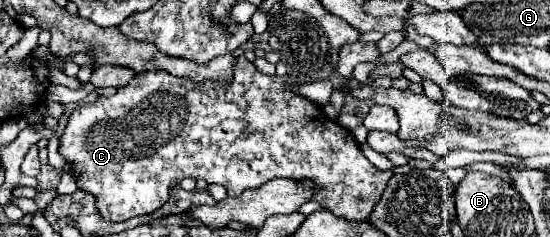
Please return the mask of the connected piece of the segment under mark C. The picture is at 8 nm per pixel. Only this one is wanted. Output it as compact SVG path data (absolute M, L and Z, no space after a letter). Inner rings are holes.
M239 57L235 61L235 77L233 77L233 83L229 85L193 85L191 81L185 81L185 79L179 79L179 77L171 77L169 73L165 71L149 71L149 73L141 73L141 75L135 75L129 85L117 89L115 95L111 97L97 97L89 103L83 103L81 107L77 107L71 115L69 115L69 121L67 121L67 127L65 127L65 133L61 135L59 139L59 153L63 155L65 161L71 163L71 169L73 169L73 175L75 175L75 181L79 185L79 189L85 189L89 193L95 195L97 199L97 209L101 213L101 217L105 219L111 219L111 221L127 221L131 217L137 217L137 215L147 215L147 213L153 213L157 211L167 199L169 199L169 187L173 181L181 181L185 177L193 177L193 179L205 179L207 183L219 183L227 189L229 197L239 197L245 189L257 189L261 187L265 181L271 181L271 179L277 179L277 177L287 177L287 179L293 179L293 181L305 181L309 179L313 185L315 185L315 195L313 195L313 201L317 201L321 207L329 209L331 213L347 219L347 221L369 221L371 213L373 213L373 207L375 203L381 199L381 193L383 189L387 187L387 181L393 177L391 171L379 171L375 169L375 165L369 163L369 159L361 153L359 149L359 143L355 141L353 133L343 129L337 121L331 121L323 115L323 109L301 97L301 95L295 95L287 83L299 83L297 79L293 77L269 77L269 75L263 75L261 71L255 69L255 65L251 61L247 61L245 57Z

